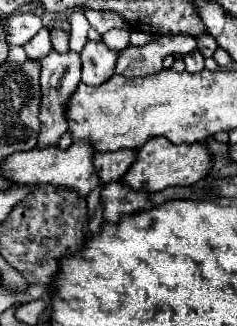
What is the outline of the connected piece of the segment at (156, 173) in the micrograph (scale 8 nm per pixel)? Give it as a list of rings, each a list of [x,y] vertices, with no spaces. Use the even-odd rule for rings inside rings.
[[[157,136],[145,142],[145,146],[137,148],[137,158],[133,160],[133,166],[125,172],[121,182],[129,186],[131,190],[143,190],[143,192],[159,192],[167,186],[191,186],[207,176],[211,168],[211,156],[205,148],[205,144],[171,144],[167,138]]]

